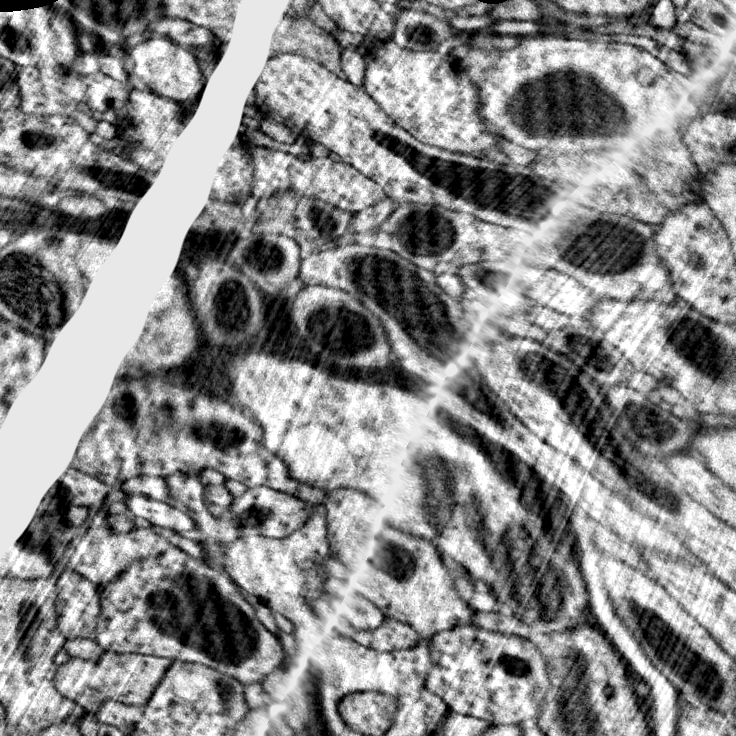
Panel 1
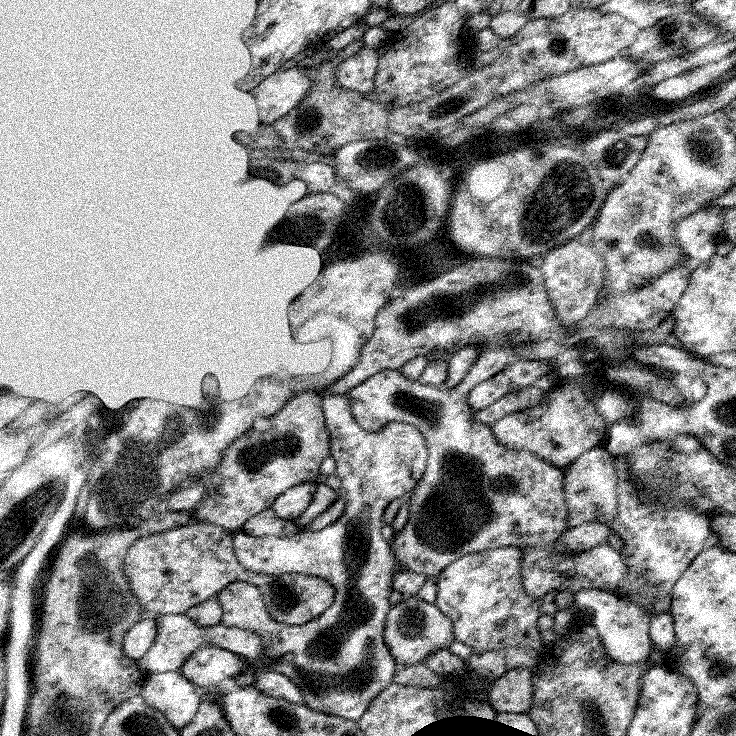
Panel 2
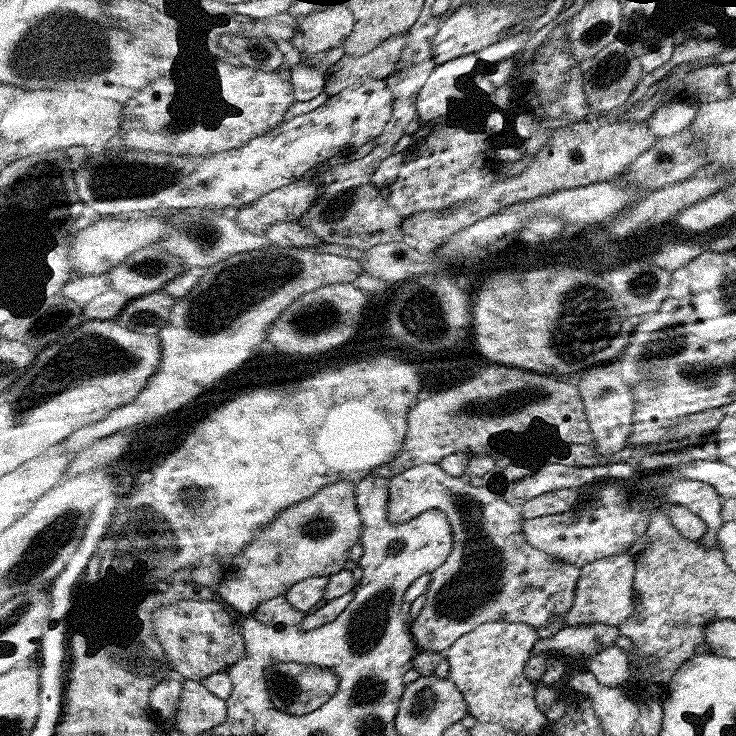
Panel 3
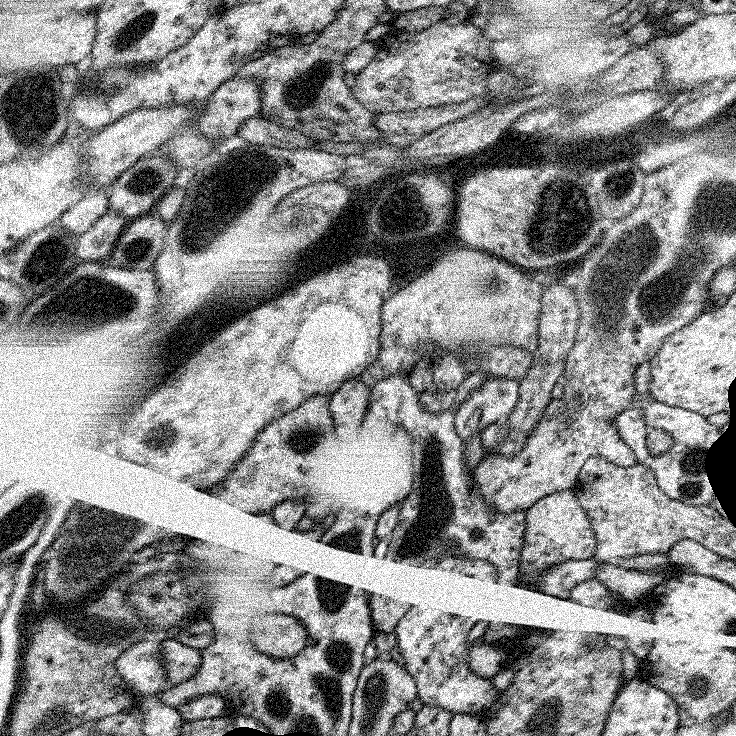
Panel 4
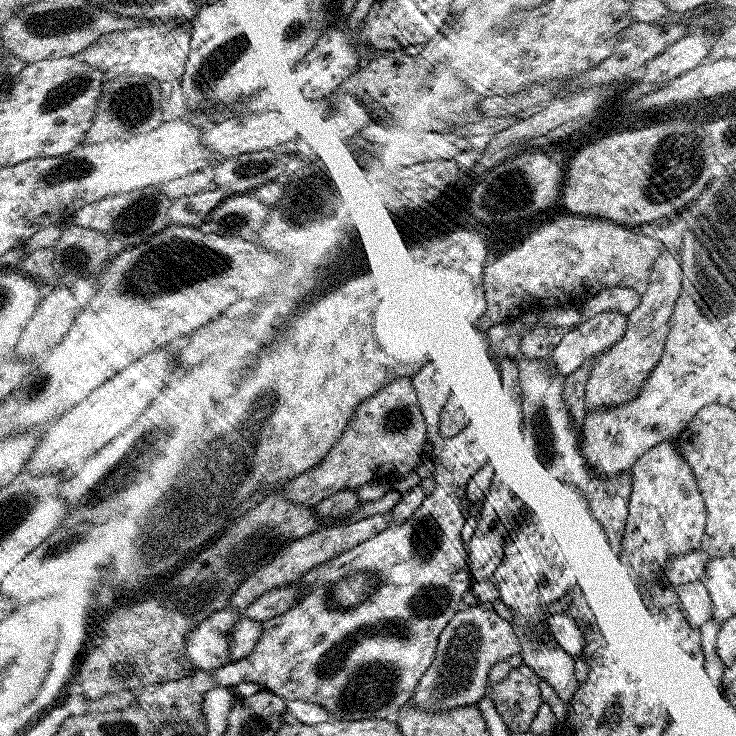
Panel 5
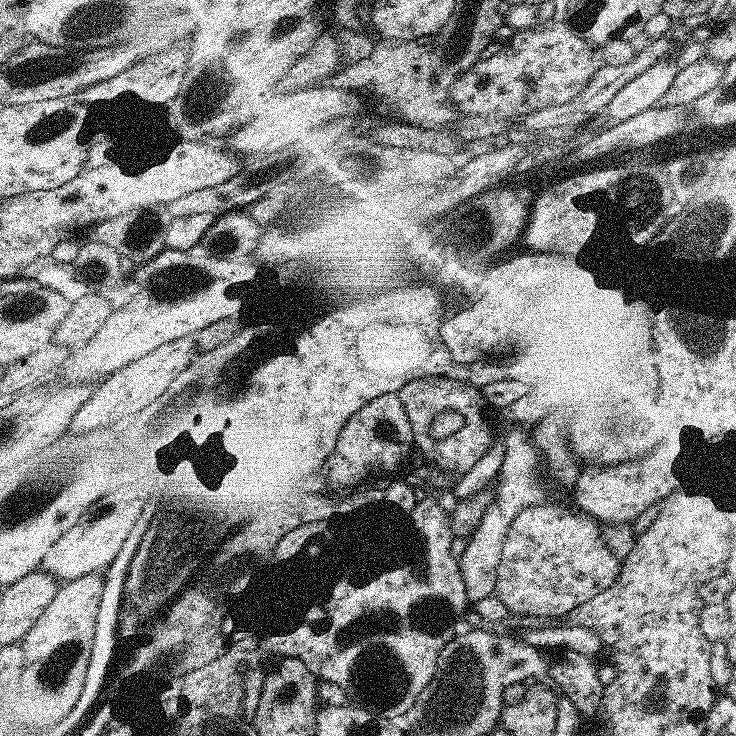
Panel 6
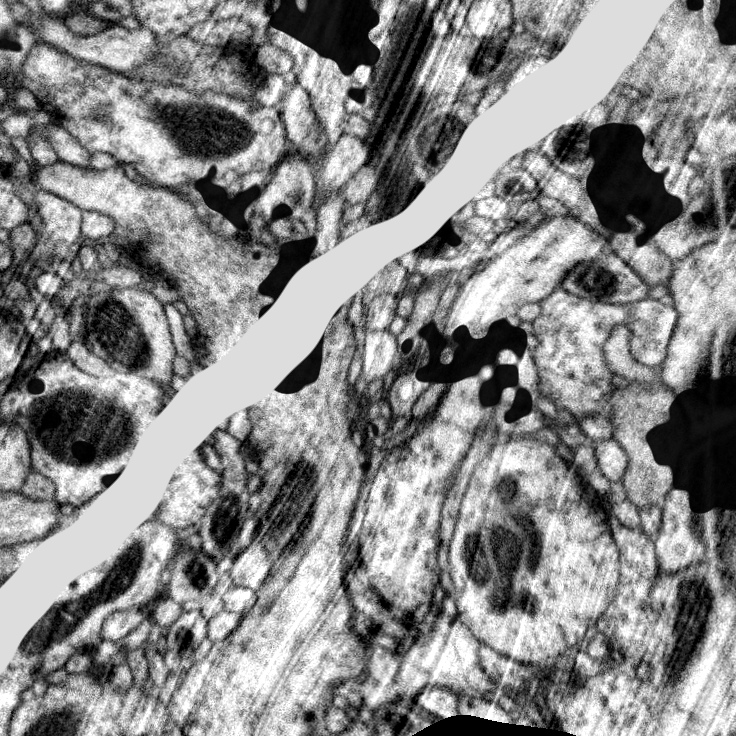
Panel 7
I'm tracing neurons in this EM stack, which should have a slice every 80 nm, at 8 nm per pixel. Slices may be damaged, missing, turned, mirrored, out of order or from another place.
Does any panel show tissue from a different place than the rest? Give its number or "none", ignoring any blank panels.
7

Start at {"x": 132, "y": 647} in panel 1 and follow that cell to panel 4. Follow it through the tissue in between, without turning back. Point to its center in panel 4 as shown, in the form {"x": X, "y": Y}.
{"x": 446, "y": 516}

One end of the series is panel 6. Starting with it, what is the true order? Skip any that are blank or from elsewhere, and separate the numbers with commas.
6, 5, 4, 3, 2, 1

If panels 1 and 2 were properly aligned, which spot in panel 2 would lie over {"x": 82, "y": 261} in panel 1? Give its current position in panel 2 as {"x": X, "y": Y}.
{"x": 509, "y": 177}

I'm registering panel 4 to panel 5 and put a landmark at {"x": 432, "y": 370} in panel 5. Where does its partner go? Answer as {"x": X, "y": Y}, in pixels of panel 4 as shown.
{"x": 352, "y": 393}

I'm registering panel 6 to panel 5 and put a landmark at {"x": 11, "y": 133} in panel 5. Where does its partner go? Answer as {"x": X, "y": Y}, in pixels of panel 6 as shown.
{"x": 1, "y": 170}

